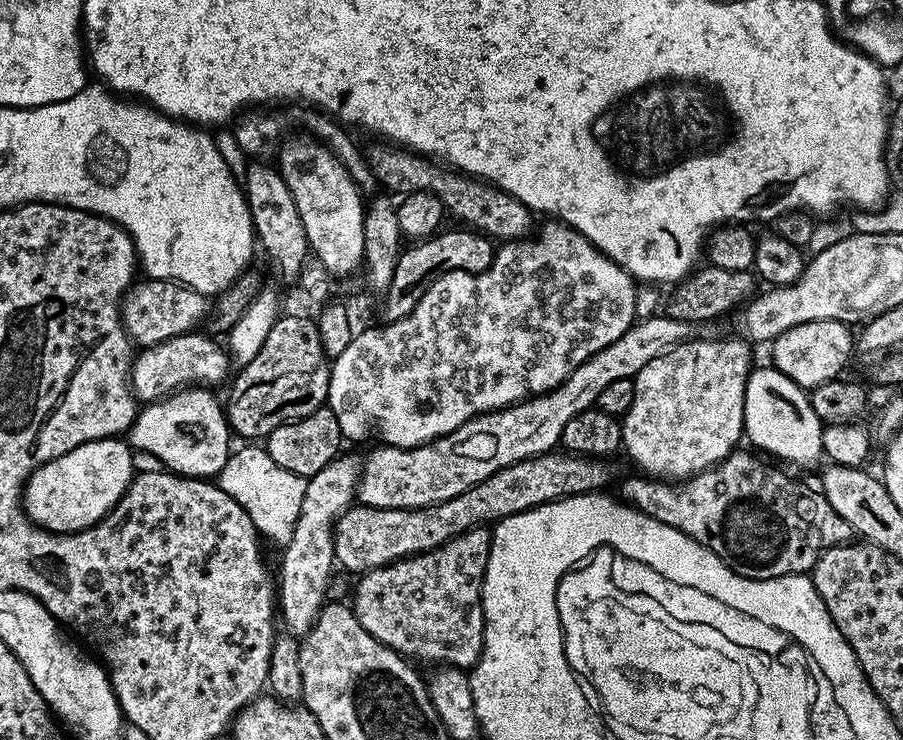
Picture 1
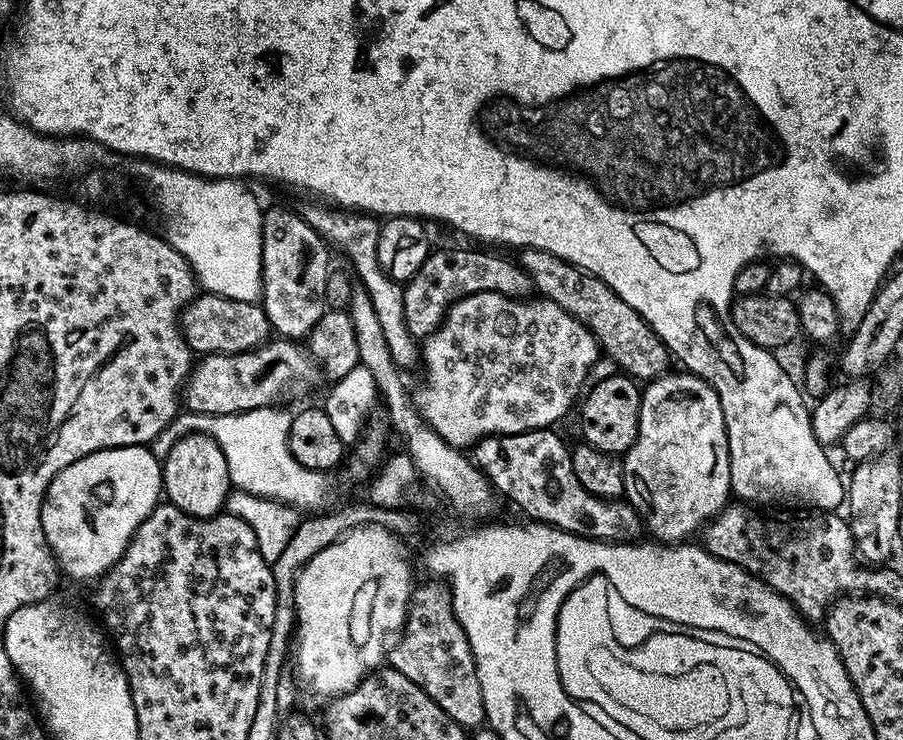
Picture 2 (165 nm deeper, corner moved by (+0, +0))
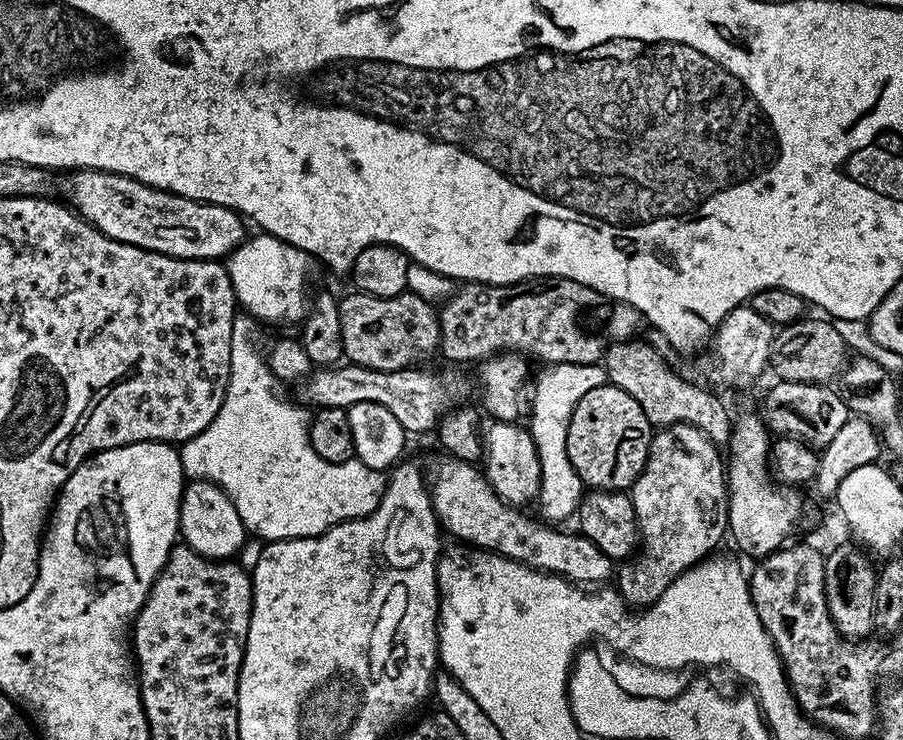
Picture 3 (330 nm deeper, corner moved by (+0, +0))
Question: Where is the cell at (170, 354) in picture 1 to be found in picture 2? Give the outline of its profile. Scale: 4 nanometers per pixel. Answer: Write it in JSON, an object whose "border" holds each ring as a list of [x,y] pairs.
{"border":[[[272,338],[252,352],[201,355],[188,373],[182,400],[187,411],[204,412],[208,416],[249,412],[255,408],[279,405],[283,396],[300,396],[310,391],[321,376],[316,361],[299,343],[291,339]]]}

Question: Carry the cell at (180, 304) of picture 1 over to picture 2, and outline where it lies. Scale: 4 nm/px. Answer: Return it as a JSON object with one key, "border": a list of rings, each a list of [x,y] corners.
{"border":[[[205,291],[197,294],[180,313],[180,331],[196,354],[238,354],[267,344],[273,335],[264,307],[257,301],[238,301]]]}

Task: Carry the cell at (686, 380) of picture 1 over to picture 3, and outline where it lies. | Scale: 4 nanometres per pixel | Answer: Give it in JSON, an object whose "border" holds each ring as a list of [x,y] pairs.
{"border":[[[672,424],[659,429],[652,437],[648,461],[633,482],[630,495],[644,556],[637,555],[621,567],[625,567],[621,572],[619,569],[618,591],[625,604],[643,610],[683,572],[715,553],[712,551],[716,543],[725,539],[728,530],[728,482],[721,449],[693,424]]]}

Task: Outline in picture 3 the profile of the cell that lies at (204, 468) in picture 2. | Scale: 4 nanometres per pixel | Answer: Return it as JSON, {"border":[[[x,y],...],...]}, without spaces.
{"border":[[[193,479],[185,483],[184,493],[180,499],[180,530],[183,543],[194,549],[208,560],[228,562],[239,553],[246,541],[246,529],[234,502],[217,484],[209,480]]]}

